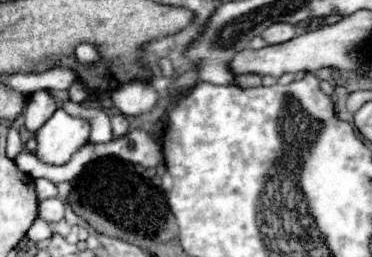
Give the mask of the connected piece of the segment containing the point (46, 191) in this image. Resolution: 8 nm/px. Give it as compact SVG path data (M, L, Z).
M38 178L34 184L36 184L36 194L38 194L40 200L44 200L44 198L52 198L52 196L58 194L56 186L54 186L50 180L46 180L46 178Z

